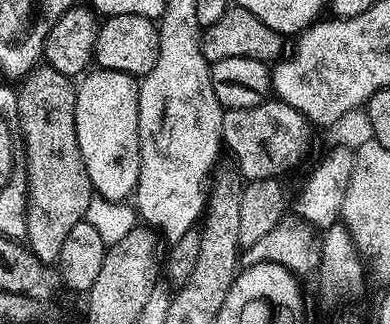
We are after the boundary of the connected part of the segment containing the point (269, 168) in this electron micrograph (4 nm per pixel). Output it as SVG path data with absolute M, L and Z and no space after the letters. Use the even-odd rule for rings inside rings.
M270 99L251 109L227 109L221 114L221 140L233 152L236 168L246 182L266 181L289 173L309 153L311 122L295 107Z

